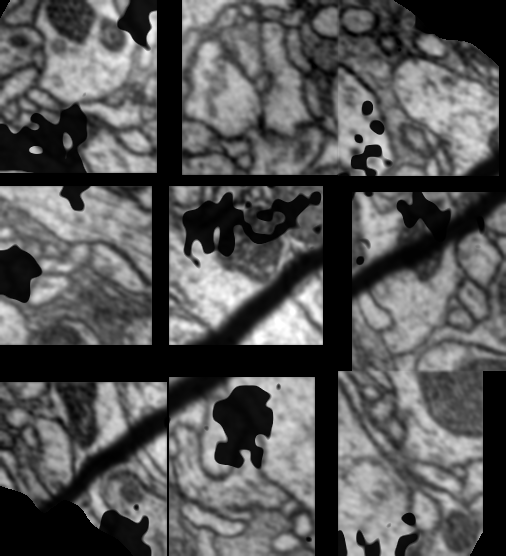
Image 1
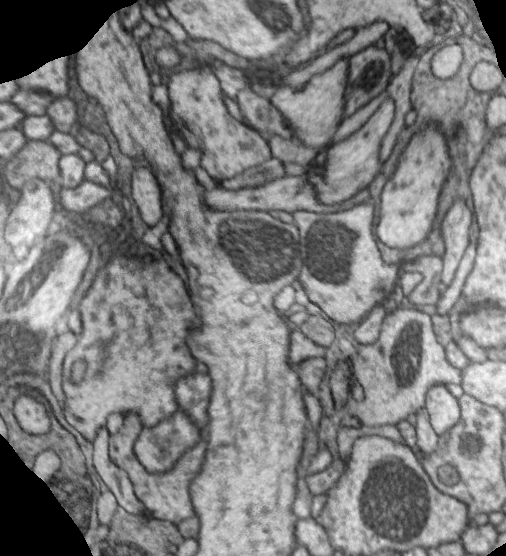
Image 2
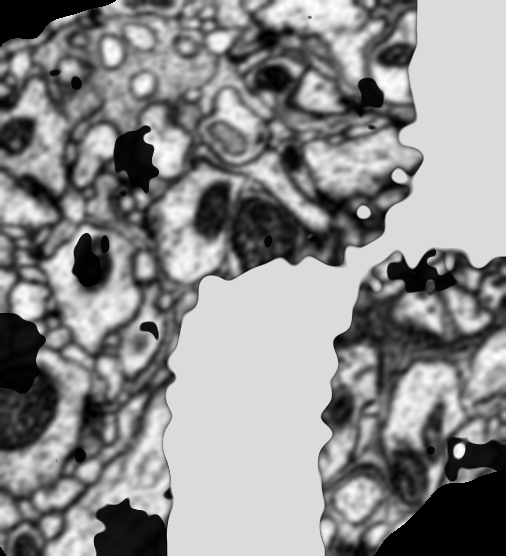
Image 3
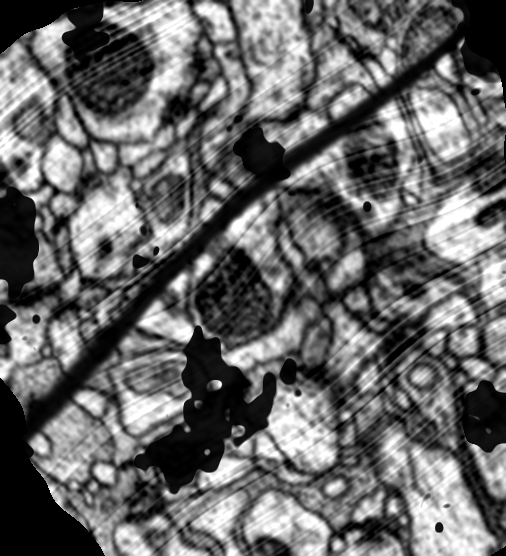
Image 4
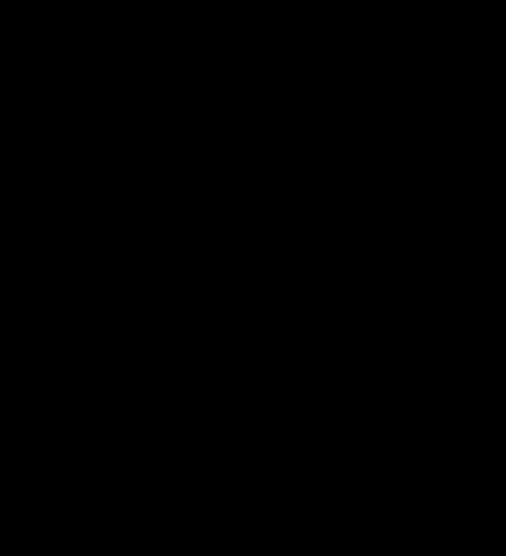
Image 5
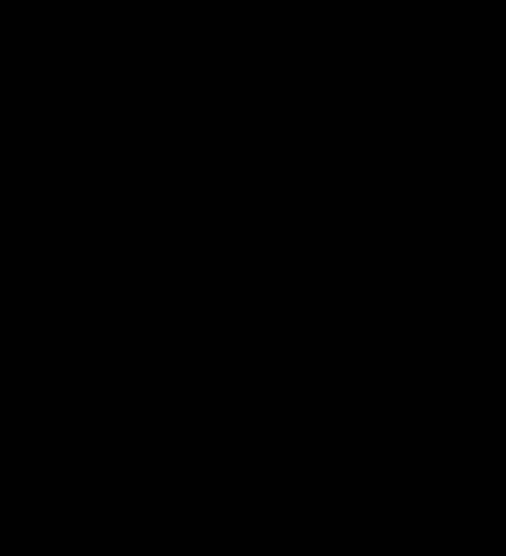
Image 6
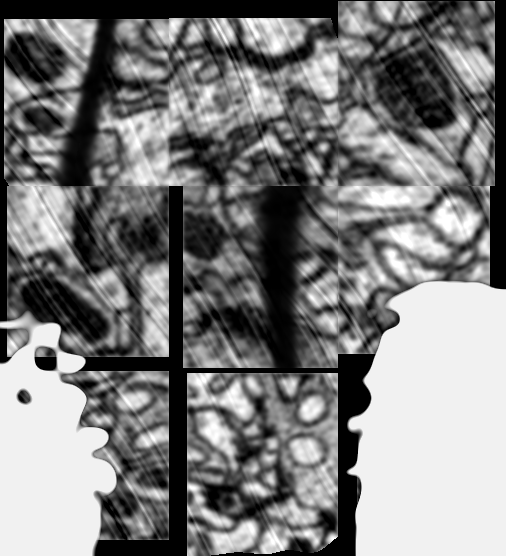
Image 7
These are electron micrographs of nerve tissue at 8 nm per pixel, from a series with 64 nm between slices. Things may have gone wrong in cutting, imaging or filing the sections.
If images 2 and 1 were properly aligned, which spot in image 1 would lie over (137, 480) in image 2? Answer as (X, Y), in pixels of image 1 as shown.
(218, 498)

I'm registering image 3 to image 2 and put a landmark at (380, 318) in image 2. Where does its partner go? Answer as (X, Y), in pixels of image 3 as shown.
(141, 252)

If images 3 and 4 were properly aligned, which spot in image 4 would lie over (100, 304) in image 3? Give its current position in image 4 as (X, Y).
(122, 213)

